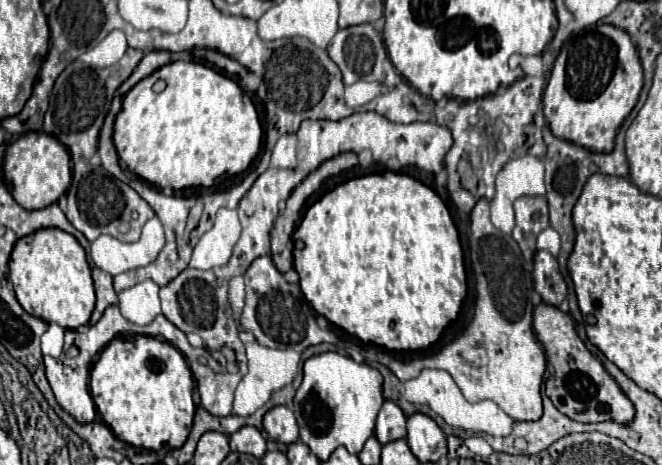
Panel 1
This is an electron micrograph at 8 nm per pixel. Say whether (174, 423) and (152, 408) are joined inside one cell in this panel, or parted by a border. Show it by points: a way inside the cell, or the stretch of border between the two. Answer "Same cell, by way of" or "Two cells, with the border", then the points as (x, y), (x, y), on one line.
Same cell, by way of (164, 414)

